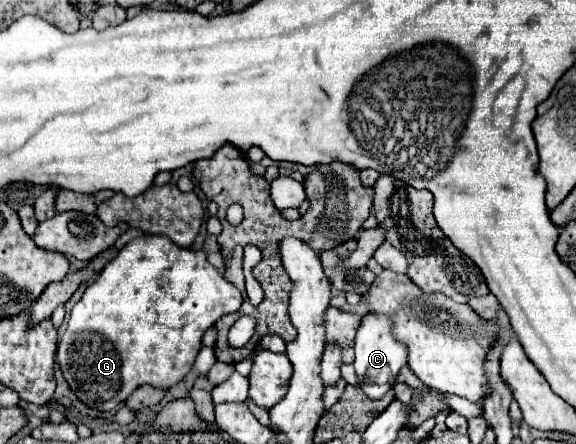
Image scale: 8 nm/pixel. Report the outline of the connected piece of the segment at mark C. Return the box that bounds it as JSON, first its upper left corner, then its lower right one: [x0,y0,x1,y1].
[353,312,407,398]

